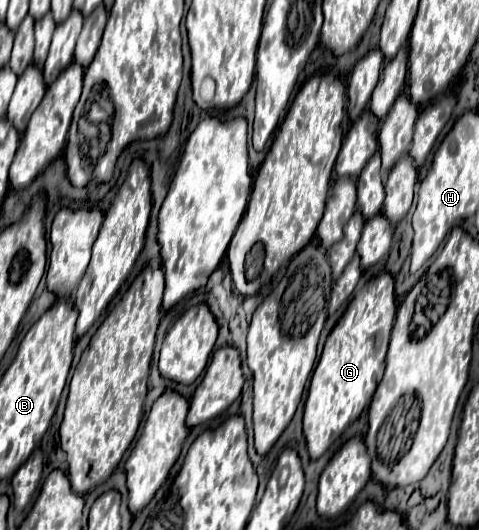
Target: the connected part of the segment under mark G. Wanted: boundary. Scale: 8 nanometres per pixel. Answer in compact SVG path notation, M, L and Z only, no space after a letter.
M381 274L369 280L349 302L345 314L329 334L321 360L313 372L309 396L303 414L303 432L307 450L313 460L321 458L327 448L355 422L369 406L371 396L383 378L389 334L395 322L395 278Z

